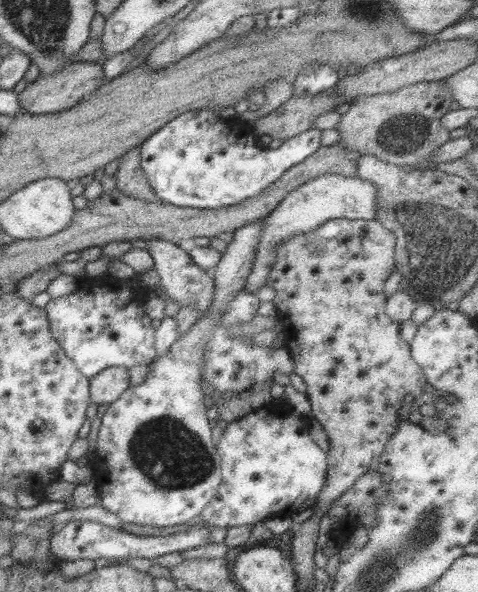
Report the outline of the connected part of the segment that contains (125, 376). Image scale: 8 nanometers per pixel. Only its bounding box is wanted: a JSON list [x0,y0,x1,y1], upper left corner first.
[88,367,129,403]

